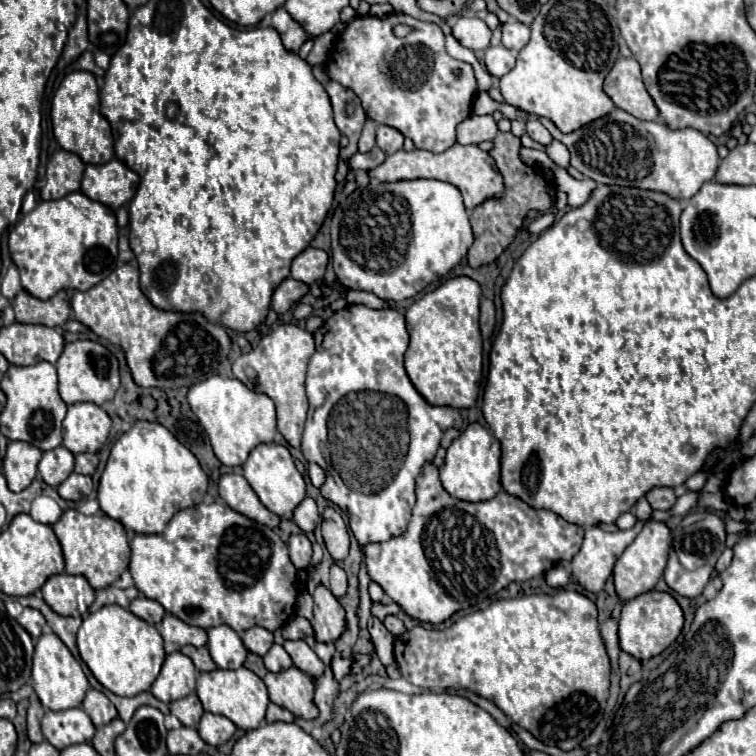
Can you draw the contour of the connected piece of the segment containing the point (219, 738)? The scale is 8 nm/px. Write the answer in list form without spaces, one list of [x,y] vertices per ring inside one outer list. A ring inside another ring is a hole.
[[[205,712],[199,726],[197,726],[197,732],[199,736],[211,744],[211,746],[221,746],[225,744],[233,734],[235,734],[235,724],[225,718],[225,716],[219,716],[219,714],[211,714],[211,712]]]

